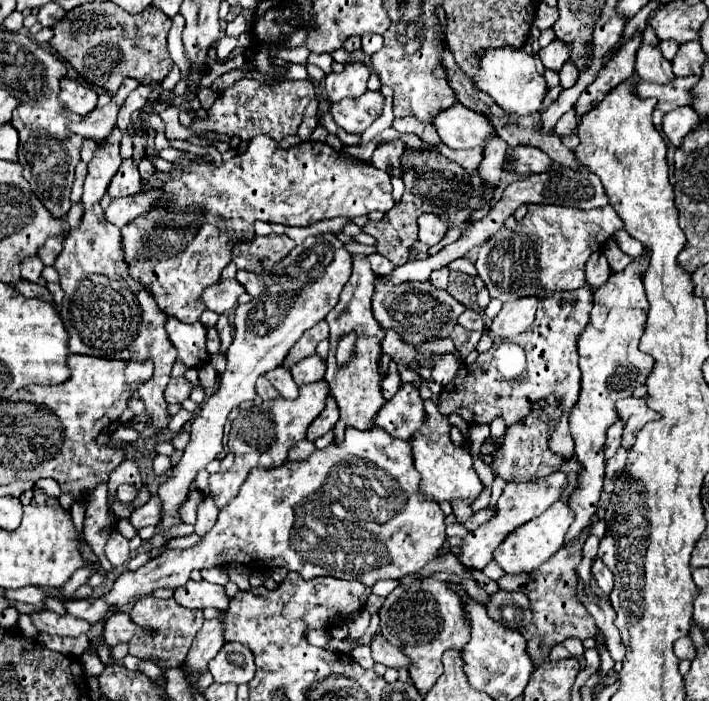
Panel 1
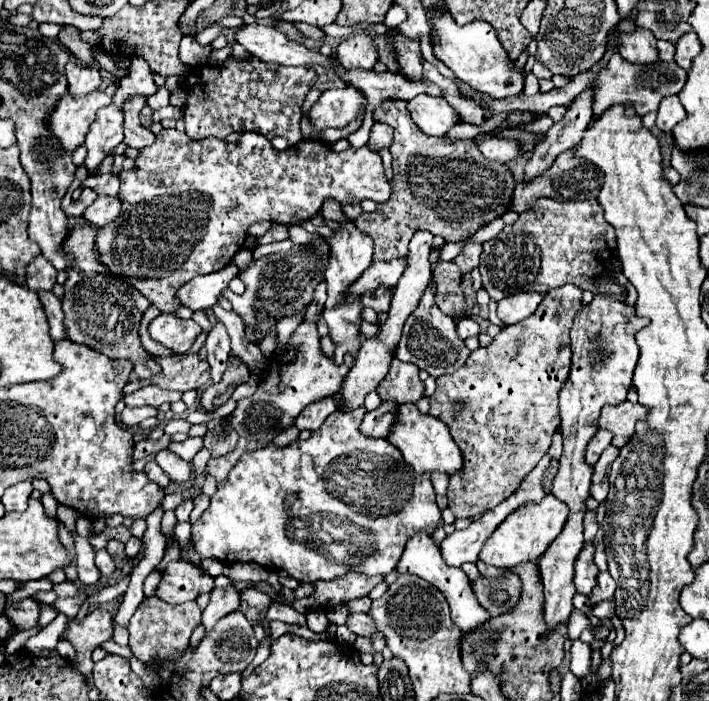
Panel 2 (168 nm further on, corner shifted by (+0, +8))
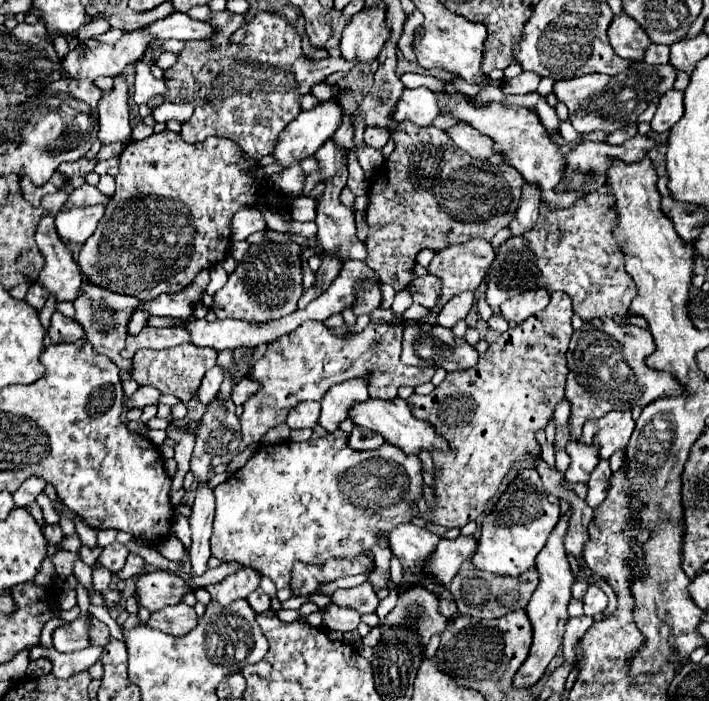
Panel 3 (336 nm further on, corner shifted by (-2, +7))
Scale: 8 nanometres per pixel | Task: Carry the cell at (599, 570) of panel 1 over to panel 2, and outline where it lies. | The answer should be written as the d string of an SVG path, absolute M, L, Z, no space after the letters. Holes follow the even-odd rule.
M609 571L599 573L599 577L597 577L597 587L591 591L591 597L589 597L589 605L595 607L595 605L601 603L601 601L613 599L615 587L617 587L617 583L615 583L615 579L609 575Z

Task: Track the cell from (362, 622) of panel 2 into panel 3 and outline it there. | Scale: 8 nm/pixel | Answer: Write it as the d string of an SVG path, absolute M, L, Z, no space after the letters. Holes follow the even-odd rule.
M329 606L325 610L325 626L329 630L341 630L341 632L353 632L357 630L359 624L359 612L353 608L339 608L339 606Z

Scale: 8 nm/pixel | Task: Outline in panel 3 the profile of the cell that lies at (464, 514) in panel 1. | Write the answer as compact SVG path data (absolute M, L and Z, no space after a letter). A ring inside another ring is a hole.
M553 292L551 302L545 310L503 332L489 346L489 350L479 356L479 362L473 368L451 372L429 396L413 394L407 400L413 416L419 420L429 420L435 426L435 430L449 440L451 446L451 452L433 452L437 508L433 510L433 514L425 514L427 520L433 520L447 528L465 526L469 520L475 520L485 512L489 502L497 496L503 478L515 464L533 464L533 456L529 456L529 452L537 452L537 456L541 456L541 446L535 434L539 430L545 430L545 426L553 418L555 406L563 400L567 378L565 354L573 334L571 318L573 304L569 296L565 292Z

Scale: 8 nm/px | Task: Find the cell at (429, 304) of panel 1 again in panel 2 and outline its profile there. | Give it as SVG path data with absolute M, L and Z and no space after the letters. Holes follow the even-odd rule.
M375 289L375 291L369 291L367 295L361 297L361 303L365 307L371 307L377 313L387 311L387 307L391 303L391 289Z

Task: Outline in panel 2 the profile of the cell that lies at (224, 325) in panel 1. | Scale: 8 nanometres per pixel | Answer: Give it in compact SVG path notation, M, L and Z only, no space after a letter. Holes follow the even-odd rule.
M217 323L213 327L213 331L207 337L205 349L207 349L207 361L211 365L211 379L213 379L213 383L219 383L227 369L227 361L229 361L229 353L231 353L229 335L227 335L223 323Z

